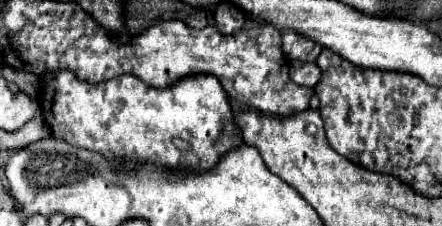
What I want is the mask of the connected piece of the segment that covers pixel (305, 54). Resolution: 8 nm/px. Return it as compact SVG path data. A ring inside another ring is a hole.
M292 31L282 33L282 47L288 59L298 59L298 61L316 61L316 57L322 51L320 45L312 45L310 39L304 39Z

